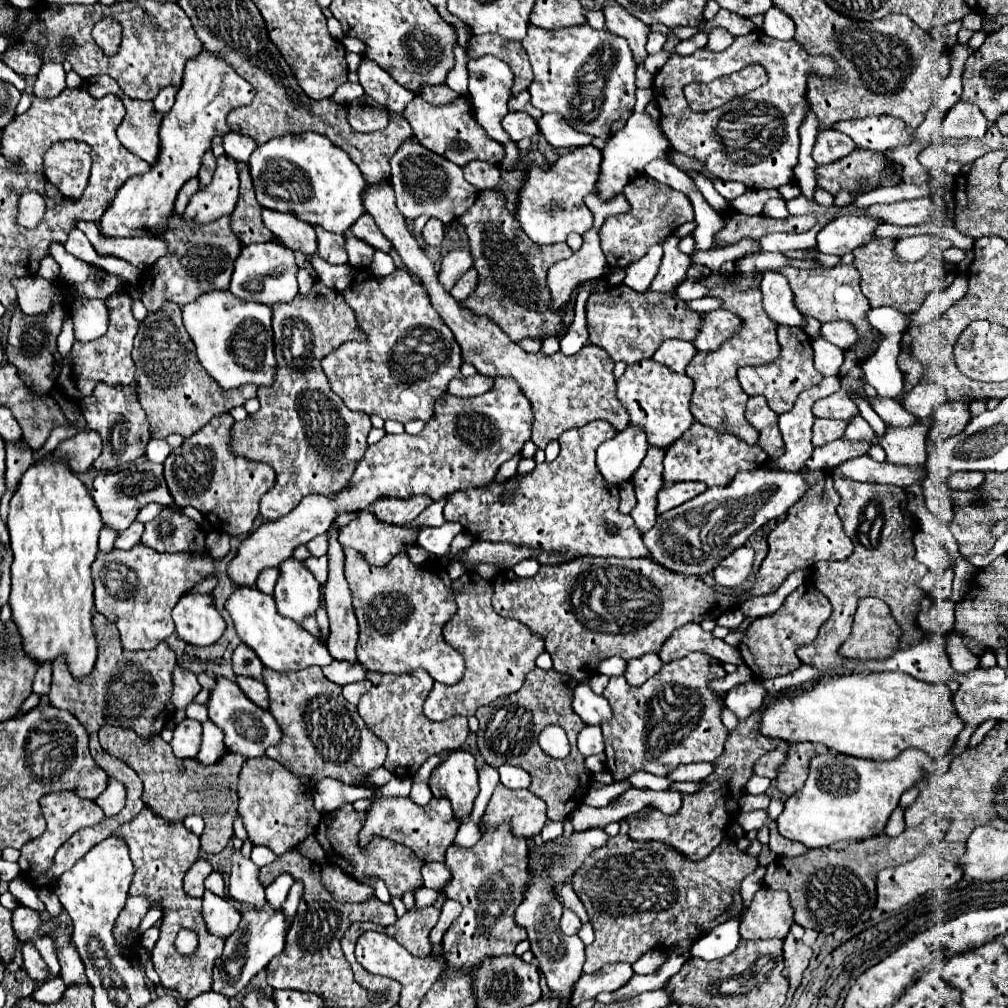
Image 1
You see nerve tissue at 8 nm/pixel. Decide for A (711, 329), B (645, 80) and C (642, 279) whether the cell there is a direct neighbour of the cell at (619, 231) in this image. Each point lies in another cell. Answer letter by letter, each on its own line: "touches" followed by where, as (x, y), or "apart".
A: apart
B: apart
C: touches (644, 255)

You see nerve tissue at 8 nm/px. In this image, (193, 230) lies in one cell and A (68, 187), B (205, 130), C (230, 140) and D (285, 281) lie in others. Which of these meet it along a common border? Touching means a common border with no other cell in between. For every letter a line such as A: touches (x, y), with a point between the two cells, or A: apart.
A: apart
B: touches (162, 224)
C: apart
D: touches (233, 267)

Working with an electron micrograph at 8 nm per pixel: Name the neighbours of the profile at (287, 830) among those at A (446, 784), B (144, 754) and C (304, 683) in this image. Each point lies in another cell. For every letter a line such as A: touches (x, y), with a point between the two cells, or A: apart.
A: apart
B: touches (236, 789)
C: touches (289, 771)

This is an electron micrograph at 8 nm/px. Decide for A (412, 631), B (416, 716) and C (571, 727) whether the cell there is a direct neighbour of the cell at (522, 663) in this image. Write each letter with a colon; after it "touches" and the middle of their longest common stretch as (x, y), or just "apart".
A: touches (451, 645)
B: touches (437, 720)
C: touches (506, 695)

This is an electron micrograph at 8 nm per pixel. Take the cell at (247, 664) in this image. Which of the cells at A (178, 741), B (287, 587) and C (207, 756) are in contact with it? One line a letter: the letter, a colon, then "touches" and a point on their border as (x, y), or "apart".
A: apart
B: apart
C: apart

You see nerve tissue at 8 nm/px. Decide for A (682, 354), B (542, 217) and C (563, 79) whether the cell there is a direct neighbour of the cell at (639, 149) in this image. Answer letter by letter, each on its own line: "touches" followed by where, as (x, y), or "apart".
A: apart
B: touches (600, 171)
C: touches (628, 117)

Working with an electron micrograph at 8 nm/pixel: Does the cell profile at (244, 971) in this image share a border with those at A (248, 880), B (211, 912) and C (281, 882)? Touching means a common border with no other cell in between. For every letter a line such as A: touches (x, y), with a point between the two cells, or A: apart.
A: touches (258, 906)
B: touches (235, 928)
C: touches (271, 905)

